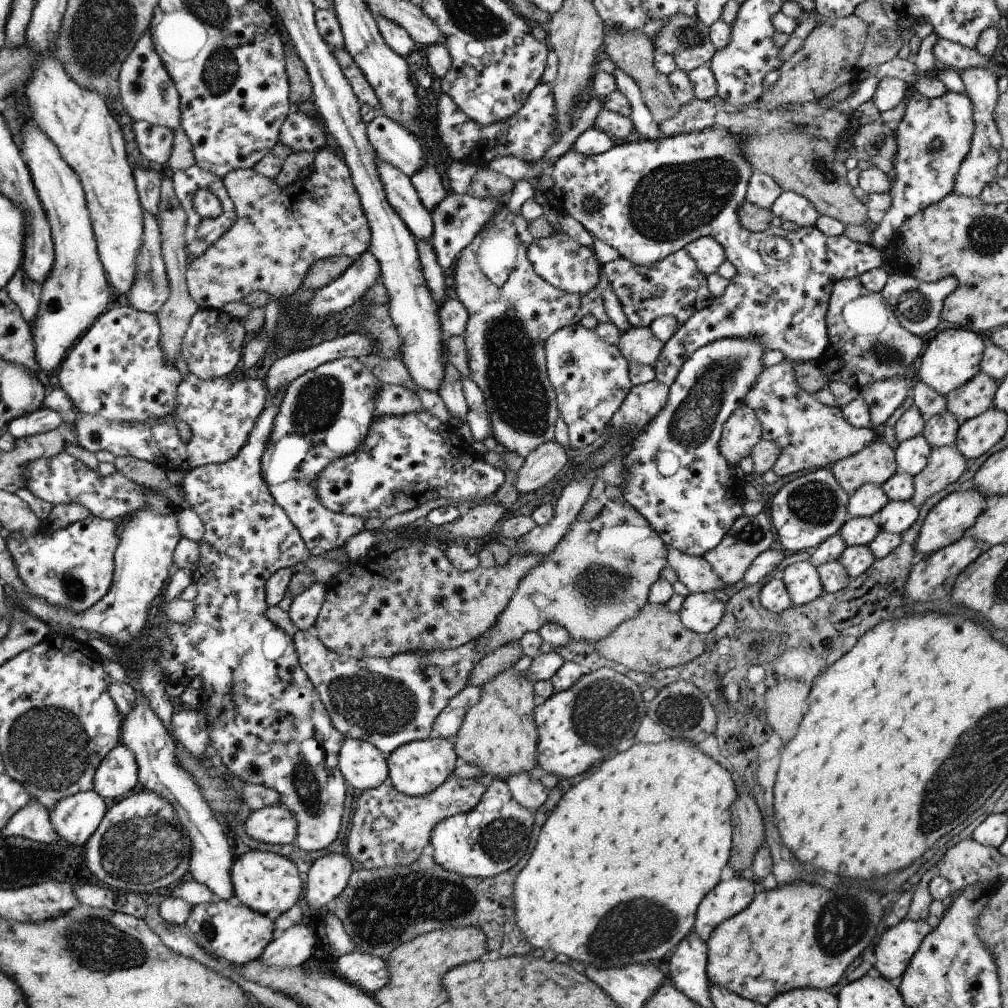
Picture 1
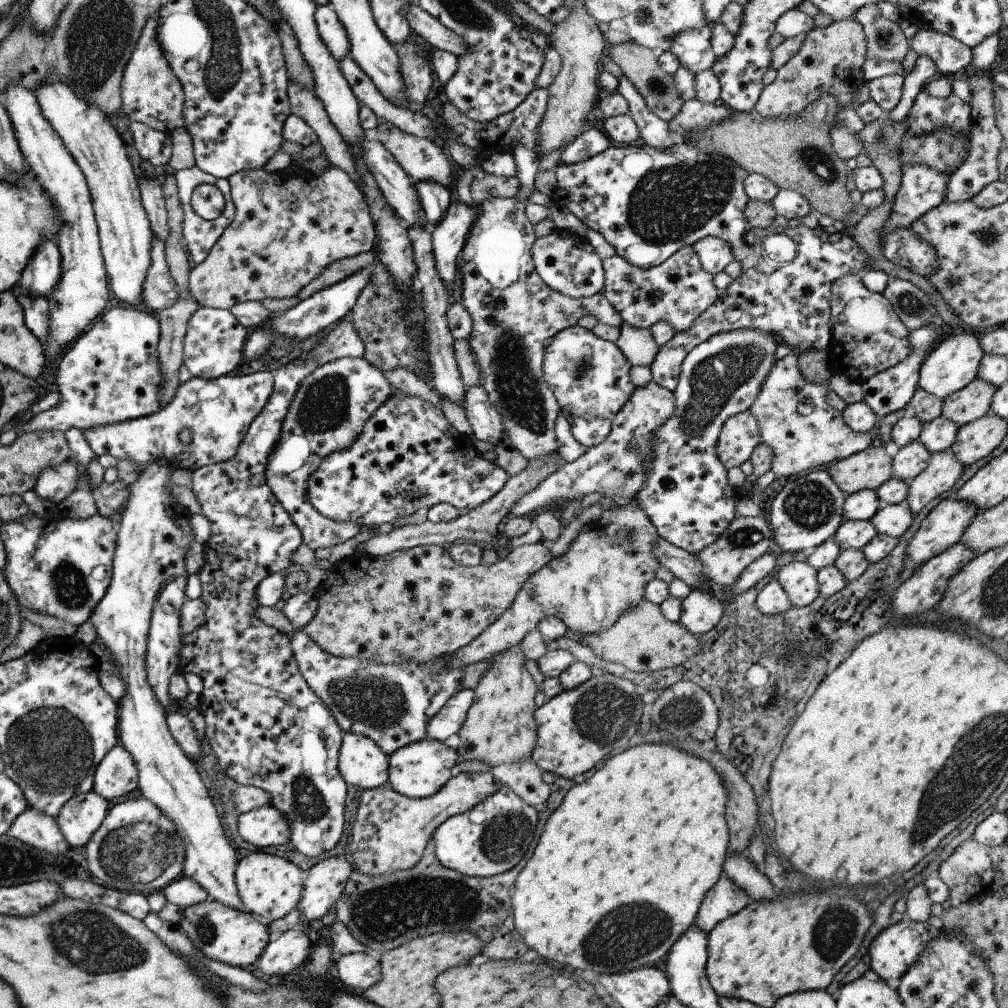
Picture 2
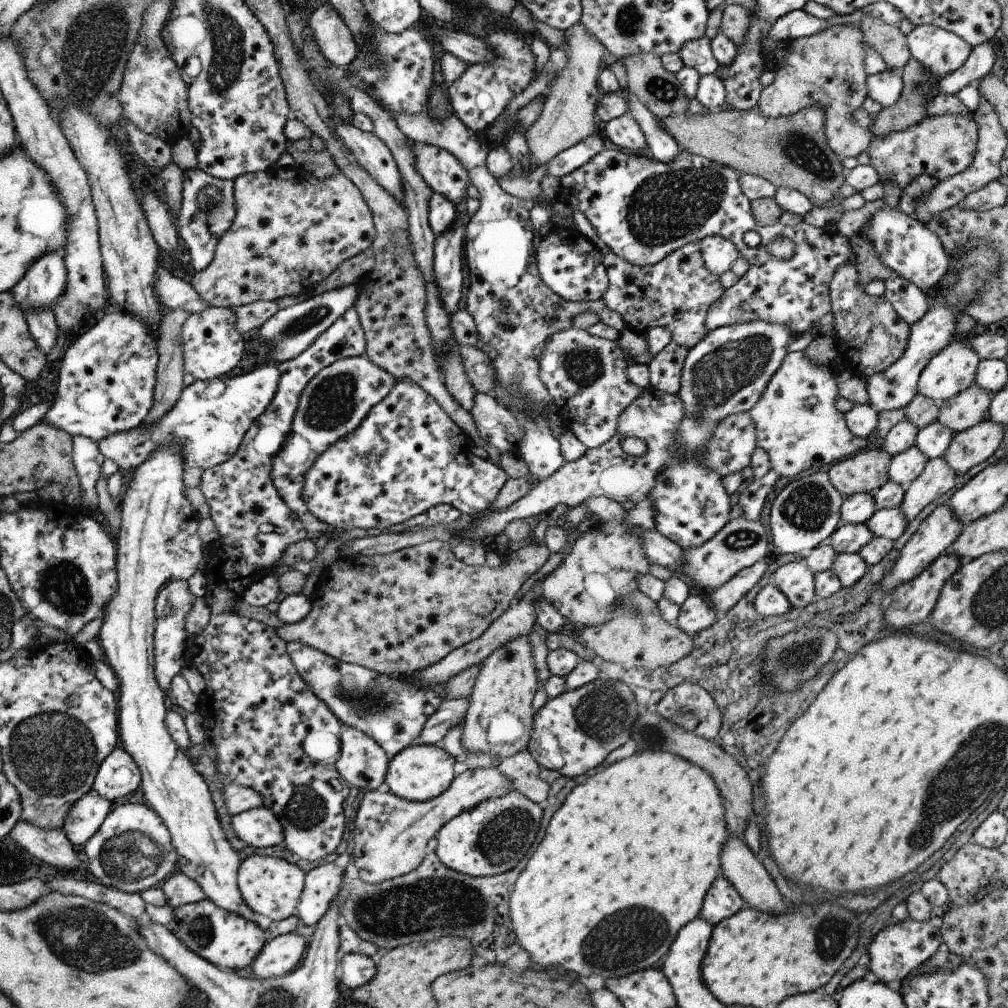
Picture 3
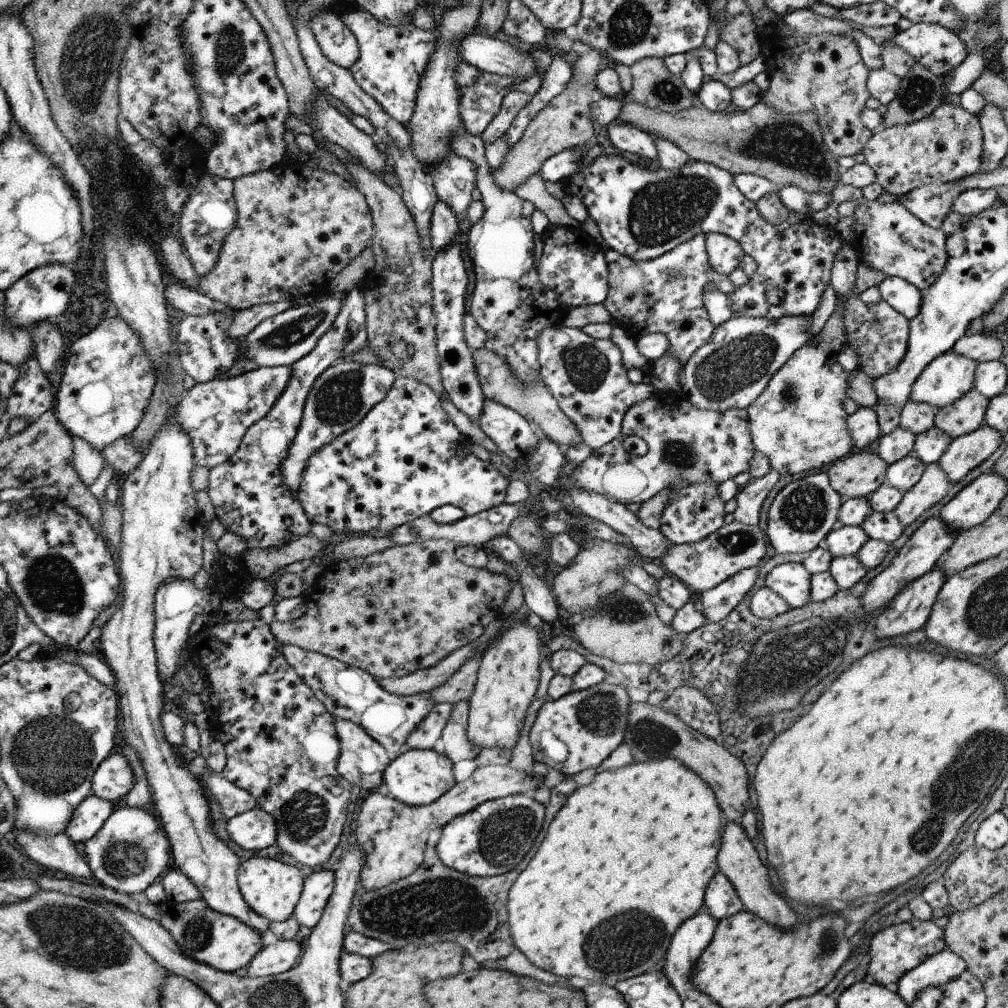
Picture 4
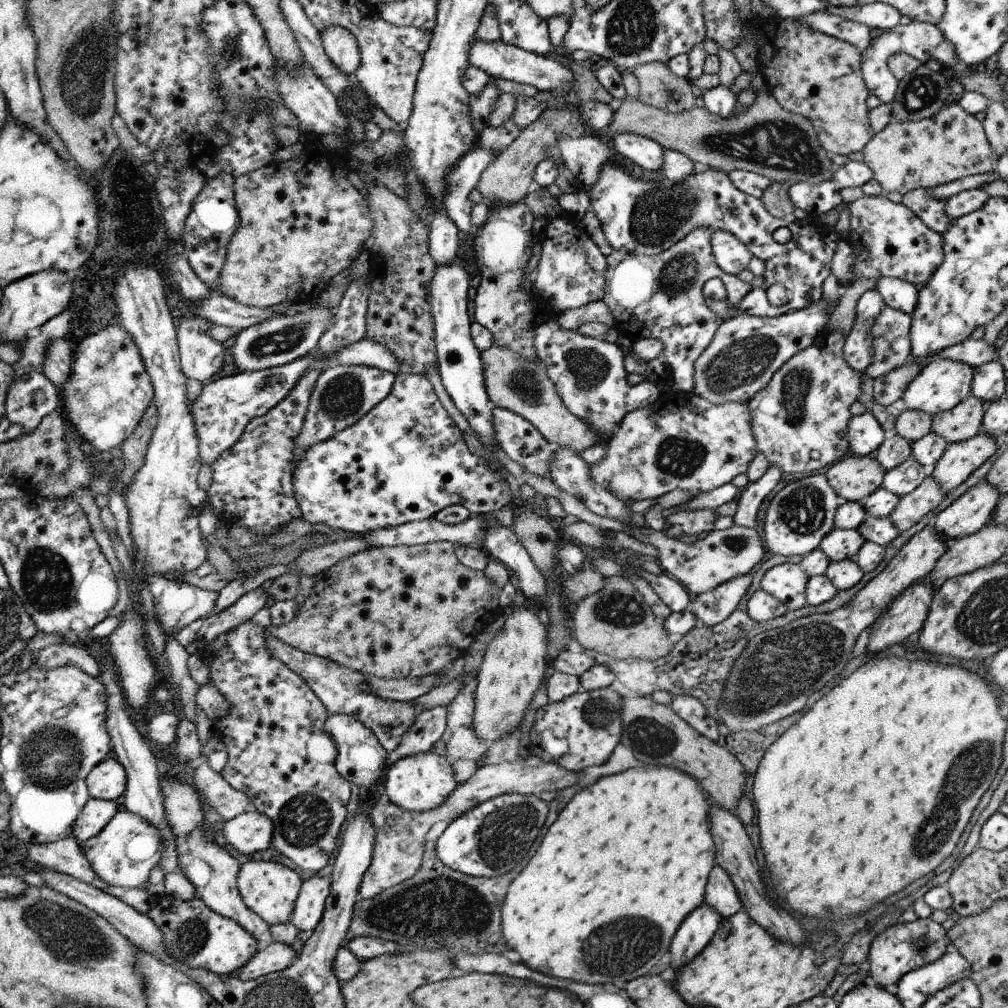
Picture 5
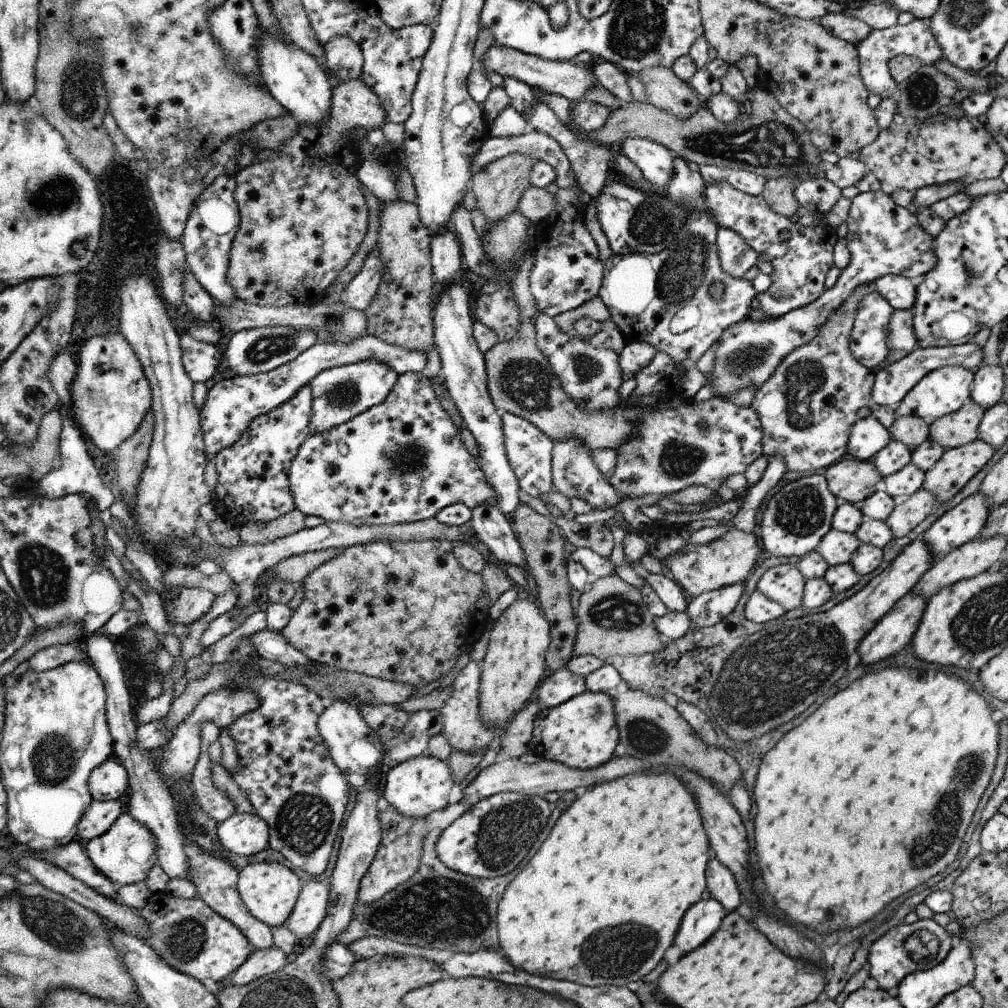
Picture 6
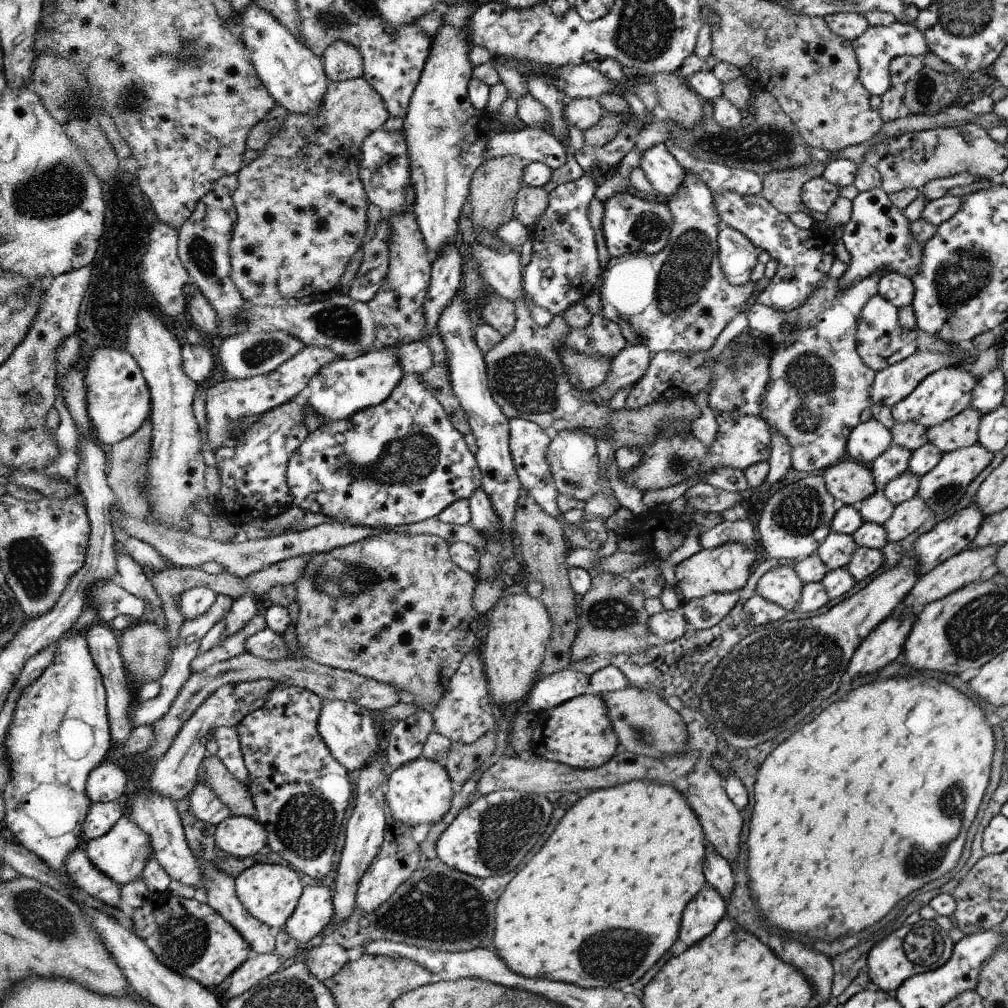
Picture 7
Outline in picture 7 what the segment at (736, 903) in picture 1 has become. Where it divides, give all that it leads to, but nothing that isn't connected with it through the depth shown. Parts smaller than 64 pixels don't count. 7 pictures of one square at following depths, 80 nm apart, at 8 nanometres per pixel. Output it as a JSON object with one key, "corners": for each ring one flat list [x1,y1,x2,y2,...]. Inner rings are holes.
{"corners":[[707,845,707,853,703,864,705,882,712,887,727,902,734,890,734,872,723,856]]}

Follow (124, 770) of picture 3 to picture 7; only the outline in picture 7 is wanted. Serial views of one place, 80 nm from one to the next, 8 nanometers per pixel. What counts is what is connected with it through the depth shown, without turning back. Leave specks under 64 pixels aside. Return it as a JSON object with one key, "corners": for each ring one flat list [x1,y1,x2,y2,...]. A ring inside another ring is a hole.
{"corners":[[116,760,103,762,90,774,87,781,87,794,92,803,120,801,126,790,126,774]]}

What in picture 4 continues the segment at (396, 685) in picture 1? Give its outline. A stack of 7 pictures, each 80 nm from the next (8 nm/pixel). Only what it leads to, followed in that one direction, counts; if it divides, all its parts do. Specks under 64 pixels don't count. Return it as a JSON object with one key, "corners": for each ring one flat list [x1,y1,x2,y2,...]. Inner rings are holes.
{"corners":[[283,645,283,655,288,662,292,662,292,666,296,666,296,670,300,670,303,681,312,686,316,698,330,714,363,727,387,750,390,757,396,757,405,751,408,737,434,708,435,702,430,693,404,696,388,692,366,669,347,665,340,659,316,651,307,651,296,645]]}

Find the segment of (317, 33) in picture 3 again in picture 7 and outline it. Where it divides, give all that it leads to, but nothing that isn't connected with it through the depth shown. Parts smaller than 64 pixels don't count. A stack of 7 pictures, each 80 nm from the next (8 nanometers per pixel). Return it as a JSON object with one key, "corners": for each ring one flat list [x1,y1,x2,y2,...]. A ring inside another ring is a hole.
{"corners":[[332,42,324,49,322,61,330,81,345,81,363,76,363,55,352,43]]}

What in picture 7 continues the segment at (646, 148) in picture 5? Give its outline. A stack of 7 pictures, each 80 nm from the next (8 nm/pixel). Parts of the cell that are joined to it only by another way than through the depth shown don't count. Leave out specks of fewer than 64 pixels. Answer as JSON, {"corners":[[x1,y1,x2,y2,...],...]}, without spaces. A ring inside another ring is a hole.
{"corners":[[660,143,648,147,640,157,639,168,645,172,647,181,659,194,663,194,666,200,675,193,685,170,669,151,666,143]]}

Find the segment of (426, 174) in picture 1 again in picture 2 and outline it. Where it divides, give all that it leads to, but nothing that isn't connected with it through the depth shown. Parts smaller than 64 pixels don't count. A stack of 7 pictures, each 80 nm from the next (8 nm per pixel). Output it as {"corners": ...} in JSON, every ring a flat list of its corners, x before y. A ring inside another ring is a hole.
{"corners":[[420,179,415,182,415,187,420,204,429,220,429,226,433,228,444,216,448,205,451,203,450,191,443,184,432,179]]}

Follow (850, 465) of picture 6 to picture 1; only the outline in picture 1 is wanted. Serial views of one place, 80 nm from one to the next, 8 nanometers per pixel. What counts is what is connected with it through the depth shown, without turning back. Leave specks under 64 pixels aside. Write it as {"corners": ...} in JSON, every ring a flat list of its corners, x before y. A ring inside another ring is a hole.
{"corners":[[877,437,856,454,835,462,831,471,839,485,852,496,864,483,883,485,897,472,895,449]]}

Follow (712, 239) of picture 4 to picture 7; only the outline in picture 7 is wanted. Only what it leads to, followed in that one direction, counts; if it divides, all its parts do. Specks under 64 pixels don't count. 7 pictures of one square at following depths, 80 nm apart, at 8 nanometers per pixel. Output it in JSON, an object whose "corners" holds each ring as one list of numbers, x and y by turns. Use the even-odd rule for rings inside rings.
{"corners":[[726,226,718,233,717,243,719,263,725,279,733,285,750,281,752,269,760,264,758,255,763,250,755,247,739,230]]}

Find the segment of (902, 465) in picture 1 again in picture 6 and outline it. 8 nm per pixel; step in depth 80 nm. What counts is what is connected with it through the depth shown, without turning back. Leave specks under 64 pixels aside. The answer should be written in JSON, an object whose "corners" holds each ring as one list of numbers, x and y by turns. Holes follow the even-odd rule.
{"corners":[[912,461,898,472,883,478,886,492,897,501,904,500,914,494,923,486,924,479,925,472]]}

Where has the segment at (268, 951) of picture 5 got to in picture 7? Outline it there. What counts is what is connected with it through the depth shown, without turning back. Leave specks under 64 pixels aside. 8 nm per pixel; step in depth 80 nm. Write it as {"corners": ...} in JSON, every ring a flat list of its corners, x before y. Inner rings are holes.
{"corners":[[268,953,254,954,231,974,230,986,228,986,224,998,229,999,242,994,245,990,250,990,259,982,271,977,278,968,280,968,280,960,276,953,274,956]]}

